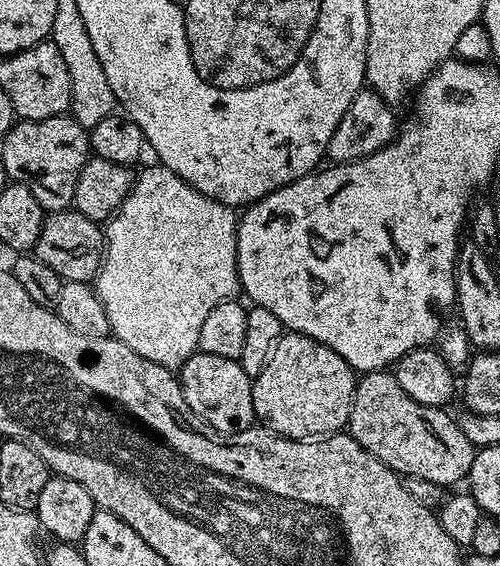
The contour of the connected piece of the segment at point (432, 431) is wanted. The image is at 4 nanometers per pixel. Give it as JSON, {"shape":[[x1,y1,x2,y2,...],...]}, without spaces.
{"shape":[[389,369,371,370,363,373,357,379,354,388,354,399,350,409,350,421,348,433,355,438,372,456,376,456,389,470,395,474,405,477,420,477,421,480,428,480,434,484,450,488,453,482,458,482,469,475,472,468,472,460,476,453,476,447,460,432,457,421,446,415,445,409,436,406,425,406,416,404,400,384,396,384,393,373]]}

